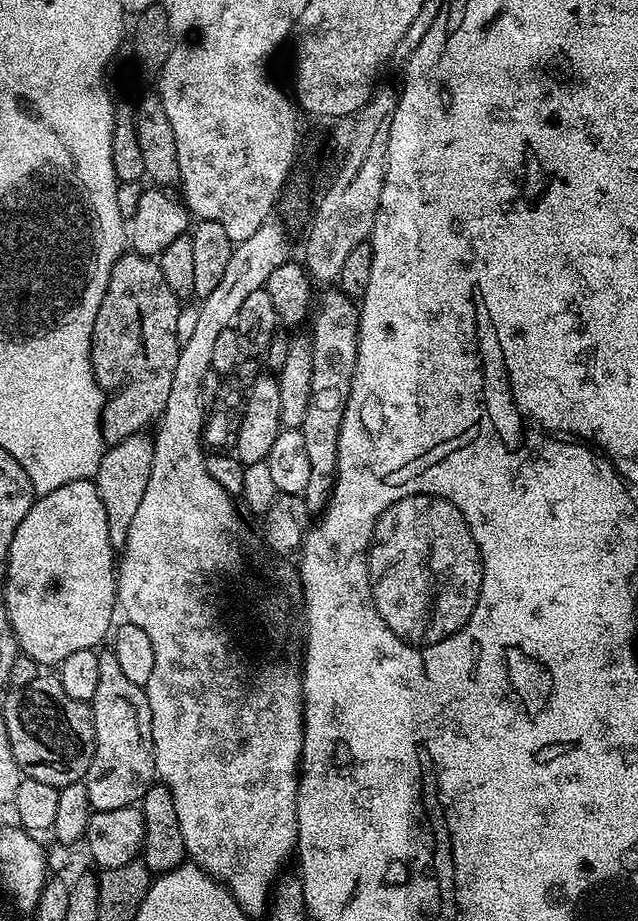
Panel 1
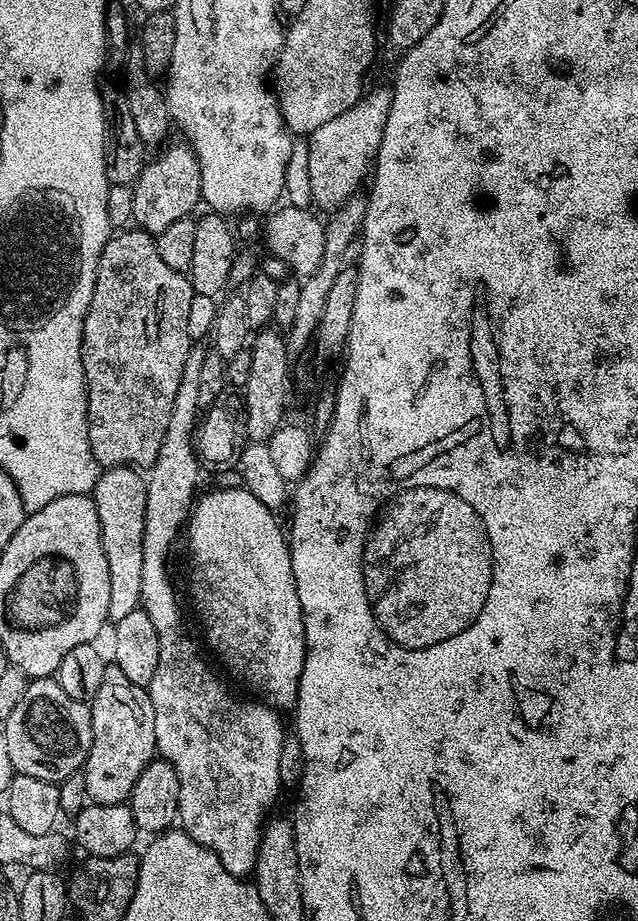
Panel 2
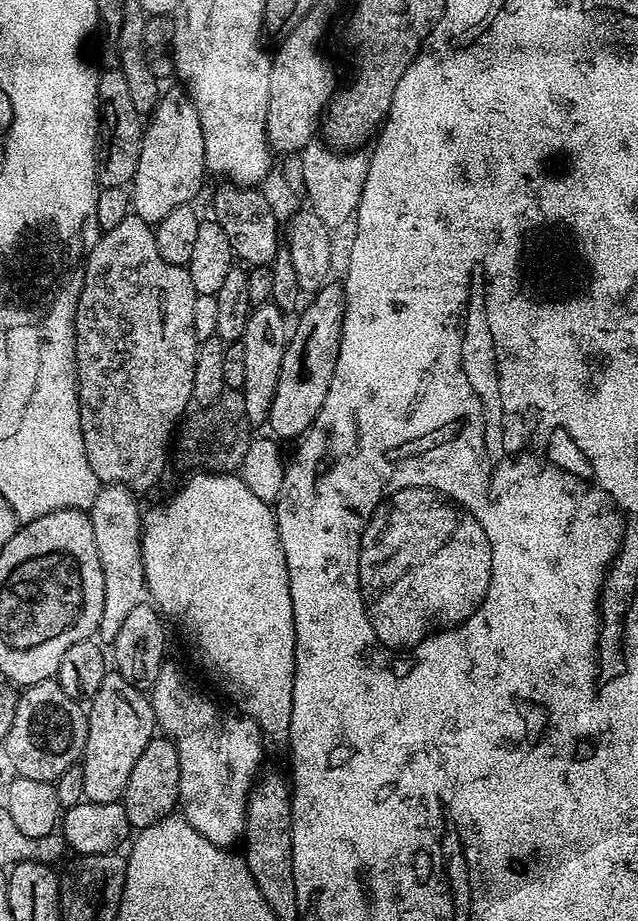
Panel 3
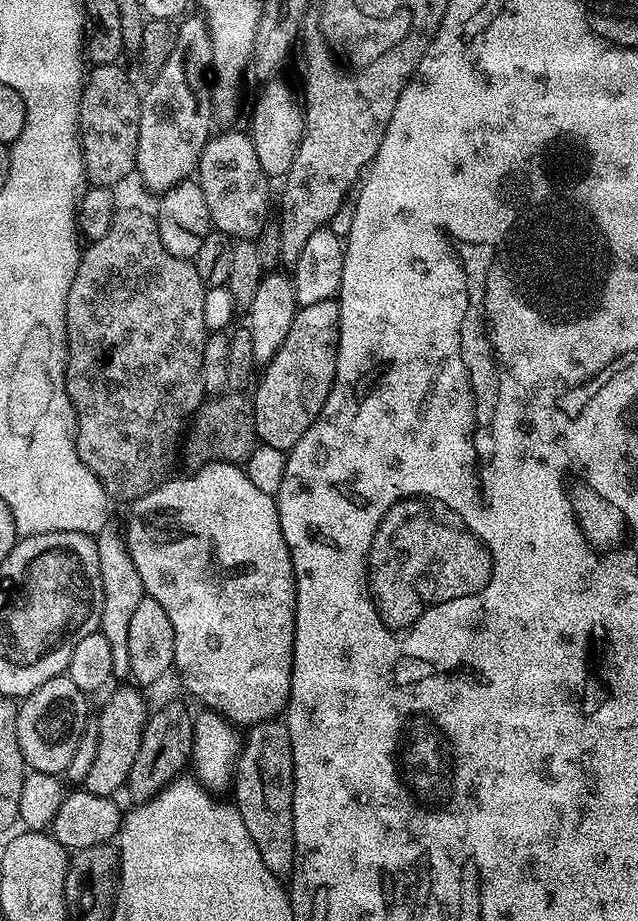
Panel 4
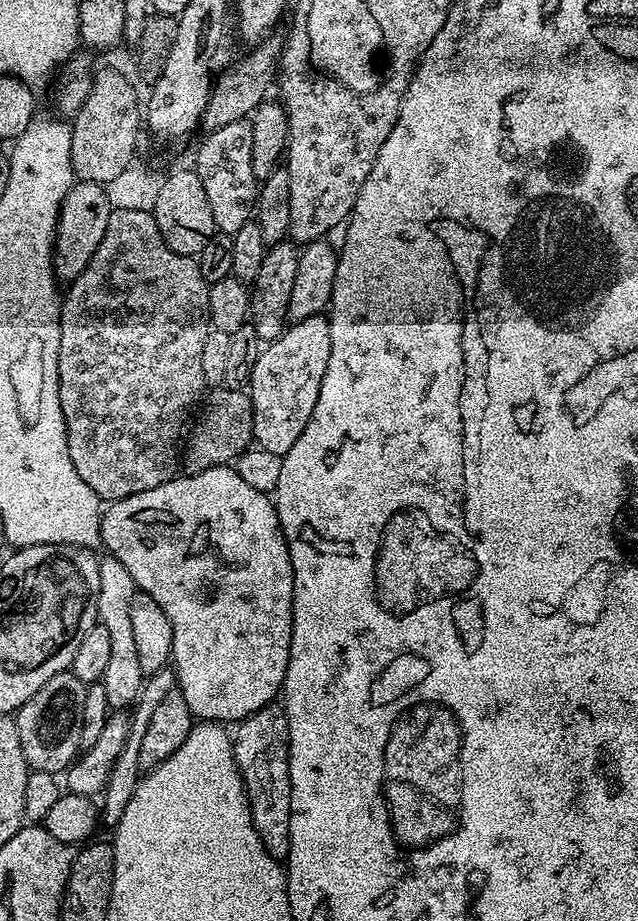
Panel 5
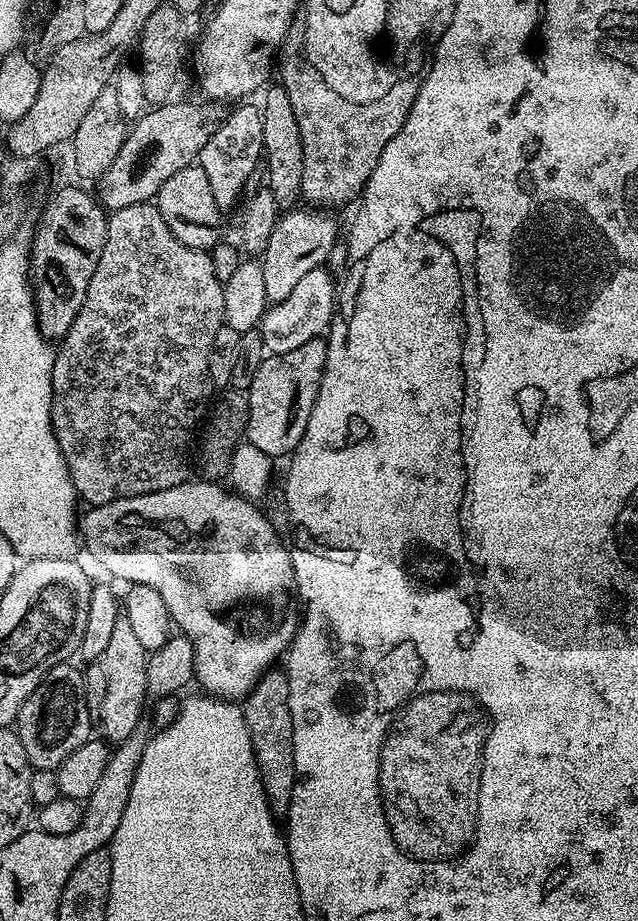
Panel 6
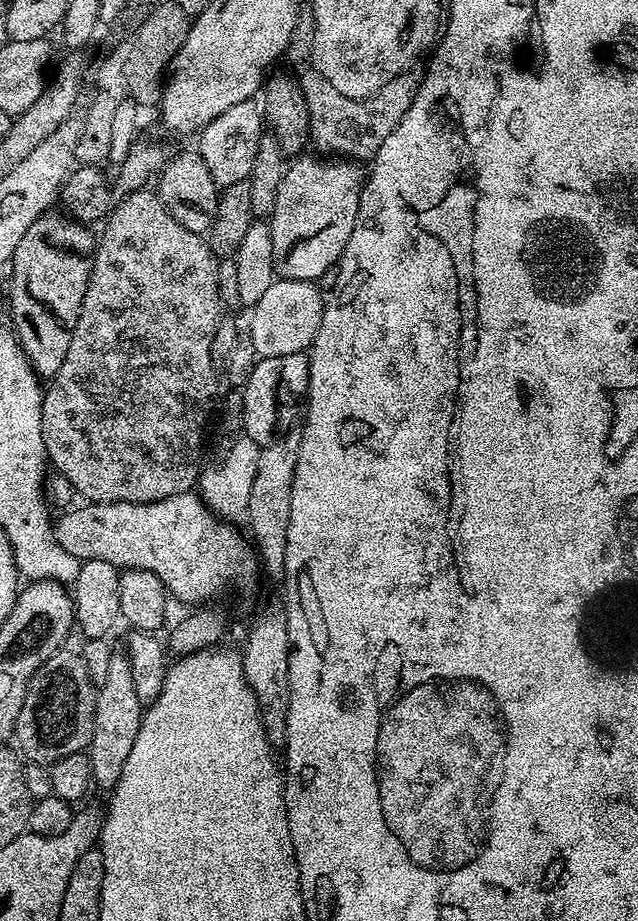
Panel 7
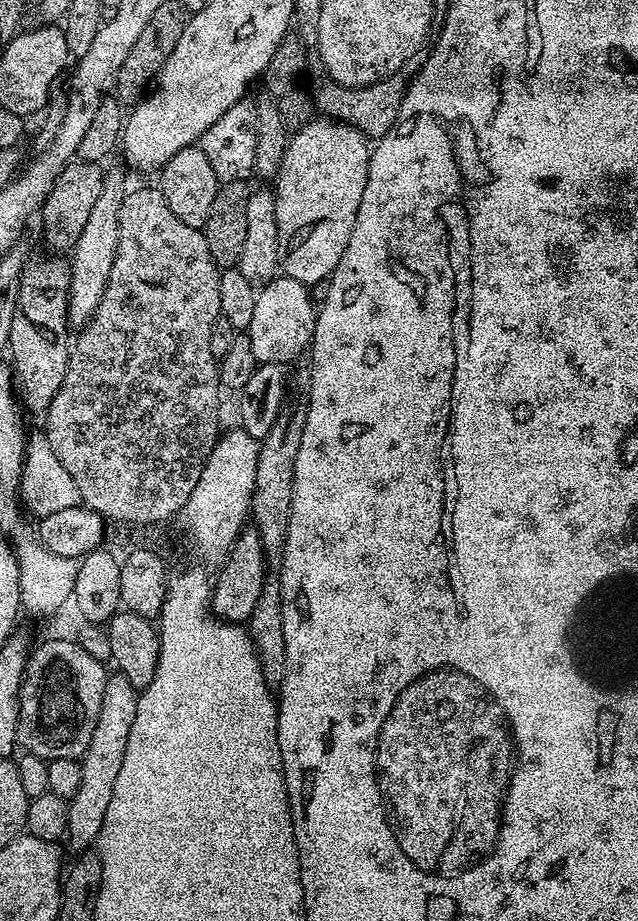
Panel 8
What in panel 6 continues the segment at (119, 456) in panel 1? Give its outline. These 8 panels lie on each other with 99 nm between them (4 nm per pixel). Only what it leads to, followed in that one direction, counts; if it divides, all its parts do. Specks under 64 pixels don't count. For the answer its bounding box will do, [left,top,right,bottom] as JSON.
[98,614,150,745]

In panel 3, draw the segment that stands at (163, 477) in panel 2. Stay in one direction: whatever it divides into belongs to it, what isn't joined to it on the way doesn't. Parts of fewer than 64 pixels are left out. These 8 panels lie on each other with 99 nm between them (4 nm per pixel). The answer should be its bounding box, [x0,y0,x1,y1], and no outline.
[150,662,266,848]

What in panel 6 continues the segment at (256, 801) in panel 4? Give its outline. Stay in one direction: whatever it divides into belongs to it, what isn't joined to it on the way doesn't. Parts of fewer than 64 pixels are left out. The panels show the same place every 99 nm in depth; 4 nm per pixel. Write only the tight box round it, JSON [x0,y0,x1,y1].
[242,670,296,814]

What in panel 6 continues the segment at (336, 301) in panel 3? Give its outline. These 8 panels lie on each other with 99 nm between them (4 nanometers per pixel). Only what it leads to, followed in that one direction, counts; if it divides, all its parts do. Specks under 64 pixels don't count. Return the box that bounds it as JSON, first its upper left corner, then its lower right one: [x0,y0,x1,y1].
[246,338,327,458]

